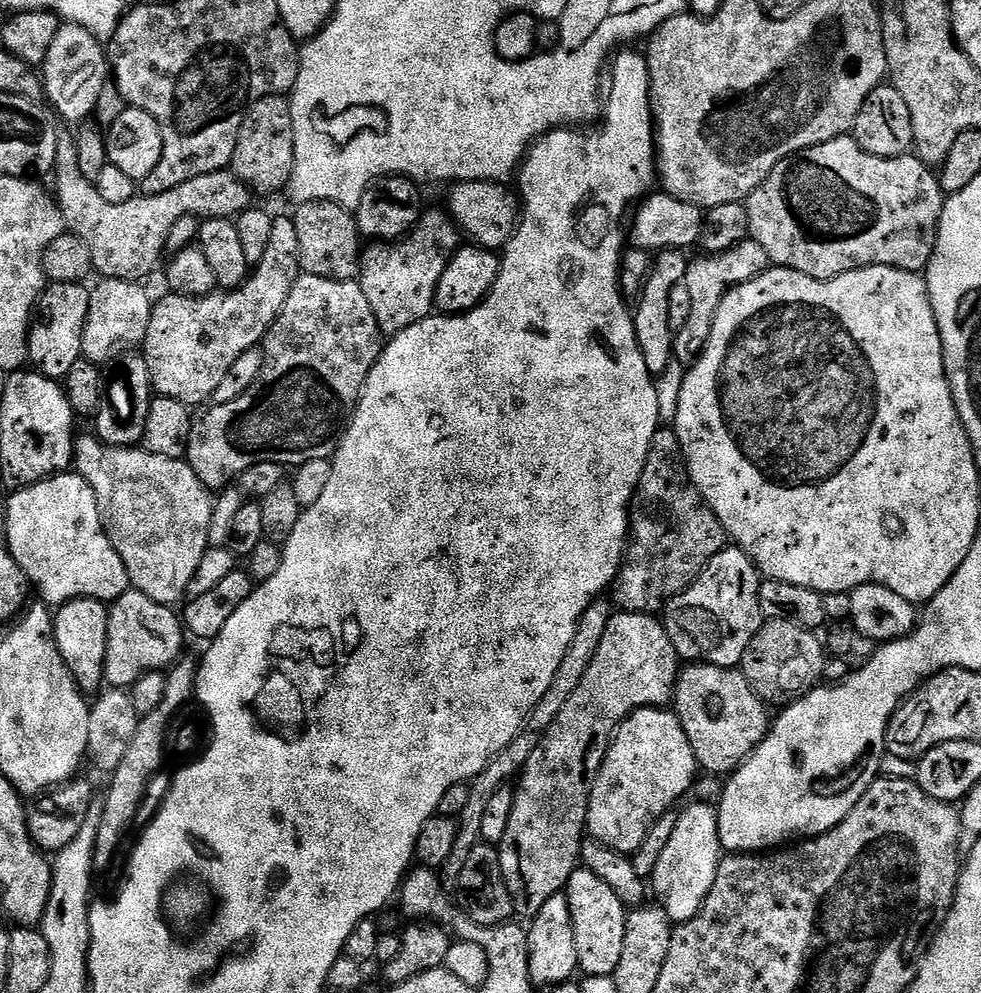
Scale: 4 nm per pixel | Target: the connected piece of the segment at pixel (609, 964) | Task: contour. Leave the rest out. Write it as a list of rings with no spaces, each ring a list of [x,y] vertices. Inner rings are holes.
[[[583,866],[570,874],[566,895],[579,971],[584,976],[611,976],[618,966],[618,958],[622,958],[622,942],[626,936],[628,912],[623,902],[598,874],[590,874]]]

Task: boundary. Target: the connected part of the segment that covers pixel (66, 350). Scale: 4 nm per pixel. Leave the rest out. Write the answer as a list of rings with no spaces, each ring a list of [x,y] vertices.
[[[49,283],[40,294],[32,326],[28,329],[28,364],[41,376],[57,382],[63,381],[82,359],[82,330],[88,313],[89,289],[83,283]]]

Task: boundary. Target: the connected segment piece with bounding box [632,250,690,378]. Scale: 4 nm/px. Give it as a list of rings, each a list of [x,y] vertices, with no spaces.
[[[669,250],[661,252],[653,259],[652,269],[648,281],[639,300],[634,304],[634,330],[638,338],[638,346],[642,350],[642,358],[646,358],[646,366],[652,371],[653,377],[663,376],[667,366],[674,359],[672,355],[672,337],[674,323],[672,324],[672,295],[684,283],[684,275],[690,263],[689,257],[683,251]]]

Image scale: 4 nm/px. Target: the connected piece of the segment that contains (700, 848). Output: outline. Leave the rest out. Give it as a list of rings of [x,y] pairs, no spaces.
[[[708,802],[692,804],[683,813],[677,815],[674,834],[670,834],[670,842],[662,850],[658,858],[658,866],[654,866],[654,874],[650,878],[650,888],[658,899],[659,907],[664,909],[668,919],[677,925],[685,924],[700,913],[706,894],[714,886],[714,878],[718,874],[718,866],[722,859],[720,846],[720,821],[715,807]]]

